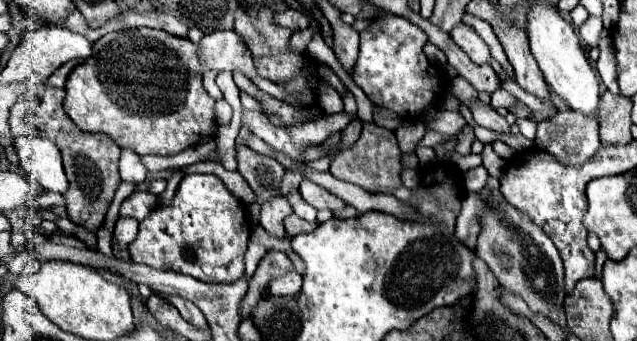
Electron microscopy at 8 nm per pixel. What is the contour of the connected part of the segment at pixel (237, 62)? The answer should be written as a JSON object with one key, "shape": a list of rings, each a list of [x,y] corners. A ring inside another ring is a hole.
{"shape":[[[219,30],[219,32],[213,32],[209,36],[203,36],[199,46],[201,46],[199,60],[201,60],[203,72],[239,68],[263,92],[281,101],[287,97],[287,93],[282,87],[257,76],[257,72],[253,68],[253,62],[249,58],[249,52],[247,52],[241,36],[235,30]]]}

